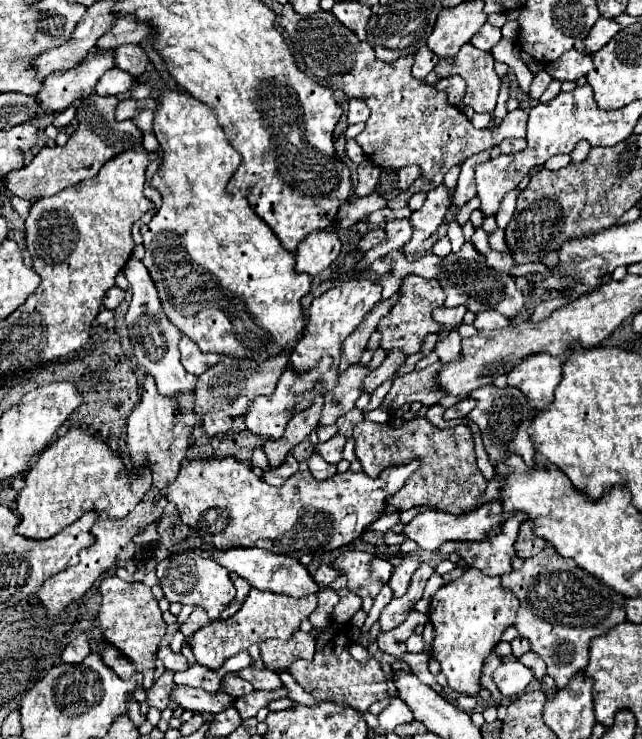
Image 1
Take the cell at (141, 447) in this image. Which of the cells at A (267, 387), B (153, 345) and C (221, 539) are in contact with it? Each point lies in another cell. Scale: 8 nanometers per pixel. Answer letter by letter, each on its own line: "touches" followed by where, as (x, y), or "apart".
A: touches (193, 402)
B: touches (161, 393)
C: touches (177, 474)

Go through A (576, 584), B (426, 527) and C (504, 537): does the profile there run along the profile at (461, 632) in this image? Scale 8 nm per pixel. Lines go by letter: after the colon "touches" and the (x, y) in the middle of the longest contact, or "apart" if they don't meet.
A: touches (512, 595)
B: apart
C: touches (484, 572)

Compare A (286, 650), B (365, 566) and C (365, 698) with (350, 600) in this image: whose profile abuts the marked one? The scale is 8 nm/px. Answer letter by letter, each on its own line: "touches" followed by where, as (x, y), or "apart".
A: apart
B: touches (348, 588)
C: touches (339, 622)

